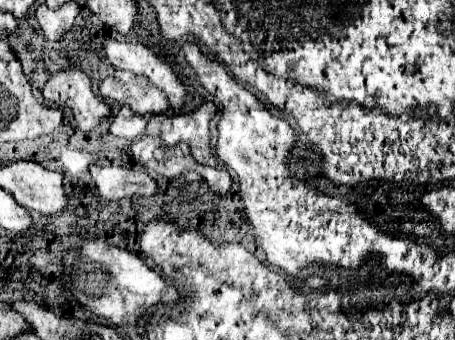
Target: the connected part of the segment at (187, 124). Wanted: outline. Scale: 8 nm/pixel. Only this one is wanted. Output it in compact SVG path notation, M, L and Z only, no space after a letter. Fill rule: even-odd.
M205 102L193 114L179 114L165 118L161 124L161 140L165 146L175 146L179 142L189 144L195 150L195 160L207 166L217 166L217 158L209 148L209 122L215 116L217 106Z

